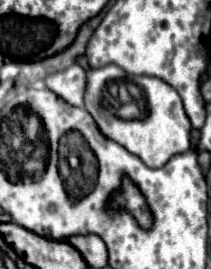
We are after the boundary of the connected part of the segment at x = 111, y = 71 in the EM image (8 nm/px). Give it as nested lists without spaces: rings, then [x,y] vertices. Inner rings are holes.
[[[105,65],[99,69],[91,69],[87,67],[87,87],[85,87],[85,109],[93,115],[97,127],[101,129],[101,133],[105,137],[109,137],[111,141],[123,145],[127,151],[131,151],[133,155],[137,155],[147,167],[157,169],[163,167],[173,155],[177,153],[185,153],[187,149],[191,149],[191,123],[189,117],[185,115],[181,97],[177,95],[177,91],[167,85],[161,79],[155,77],[139,77],[139,75],[129,75],[123,69],[119,69],[117,65]],[[131,79],[133,83],[137,83],[143,89],[145,95],[145,115],[141,119],[117,119],[111,111],[105,111],[101,105],[103,99],[103,91],[107,81]]]

